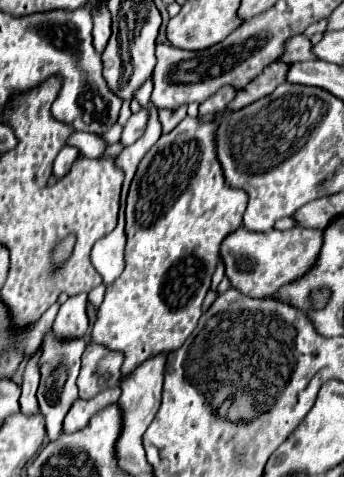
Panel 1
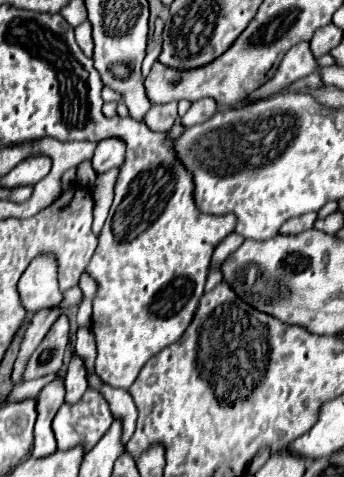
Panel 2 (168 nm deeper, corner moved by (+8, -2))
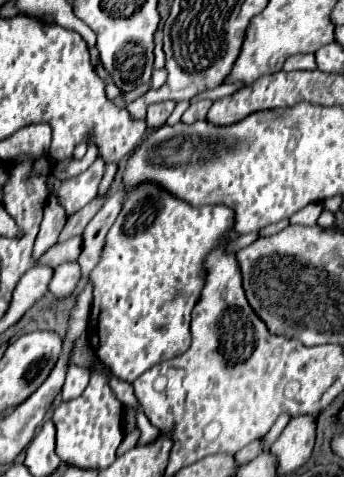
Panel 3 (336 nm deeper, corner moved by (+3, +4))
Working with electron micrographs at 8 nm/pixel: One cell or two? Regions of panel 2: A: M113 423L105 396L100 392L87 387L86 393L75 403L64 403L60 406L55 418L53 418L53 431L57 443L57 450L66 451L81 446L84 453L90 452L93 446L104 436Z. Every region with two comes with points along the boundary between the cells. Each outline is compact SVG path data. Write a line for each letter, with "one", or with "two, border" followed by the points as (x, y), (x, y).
A: one

